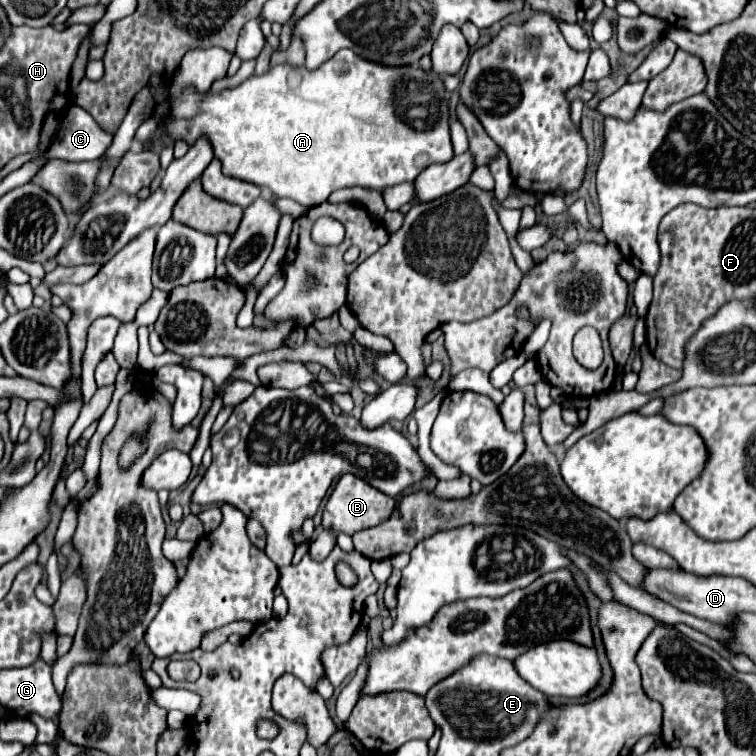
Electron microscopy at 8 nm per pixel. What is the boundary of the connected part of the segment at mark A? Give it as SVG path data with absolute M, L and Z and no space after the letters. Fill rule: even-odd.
M340 50L332 60L328 60L324 66L320 66L318 70L314 70L314 72L310 72L310 70L306 70L306 68L298 68L298 66L292 66L292 64L278 64L278 66L274 66L270 72L266 72L264 76L250 76L248 80L244 80L242 84L238 84L238 86L234 86L234 88L226 88L226 90L222 90L222 92L218 92L218 94L208 94L208 92L196 92L196 88L192 88L192 86L188 86L186 90L182 90L182 94L178 96L178 98L174 98L172 102L170 102L170 106L168 106L168 118L166 118L166 128L164 128L164 134L168 136L168 138L172 138L174 142L178 142L178 140L184 140L184 142L188 142L188 146L194 146L194 142L198 140L198 138L206 138L208 142L210 142L210 146L212 146L212 152L214 152L214 158L216 160L220 160L220 164L222 164L222 174L224 176L230 176L230 178L238 178L238 180L244 180L244 182L250 182L250 184L256 184L256 186L260 186L260 188L268 188L276 198L292 198L294 202L298 202L298 204L302 204L302 206L306 206L306 208L312 208L312 206L318 206L318 204L322 204L324 200L328 200L328 196L334 192L334 190L340 190L340 188L352 188L352 186L362 186L362 188L374 188L374 190L384 190L386 186L396 186L396 184L402 184L402 182L414 182L416 180L416 176L424 170L424 168L428 168L430 164L436 164L436 162L448 162L454 154L452 154L452 142L450 142L450 128L448 128L448 102L446 102L446 90L444 90L444 84L442 84L442 80L432 80L432 70L430 72L424 72L420 66L404 66L404 70L400 70L400 68L388 68L388 66L376 66L374 62L364 62L360 56L356 56L352 50ZM408 122L418 122L418 130L412 126L412 124L408 124Z

